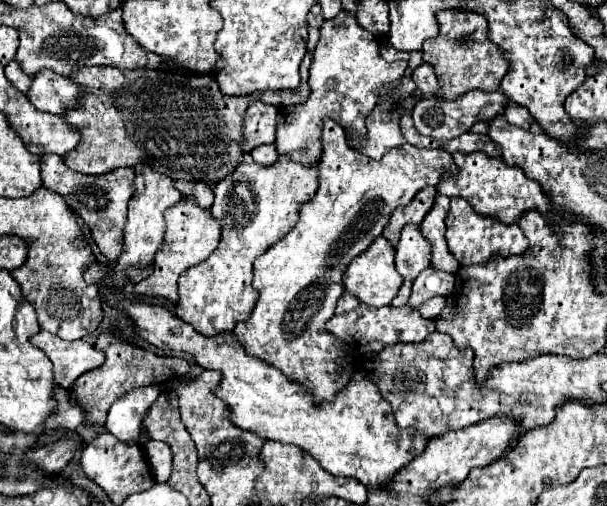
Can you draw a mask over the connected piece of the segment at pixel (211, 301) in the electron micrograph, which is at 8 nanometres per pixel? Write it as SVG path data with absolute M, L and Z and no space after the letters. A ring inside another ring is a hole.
M279 156L273 166L259 166L251 160L241 162L227 180L215 186L213 216L221 218L223 234L217 250L199 266L189 268L179 276L179 302L175 314L195 326L205 336L215 336L233 330L237 322L245 322L257 302L253 290L253 262L281 240L295 224L299 208L305 200L315 196L319 164L307 168L305 164Z

